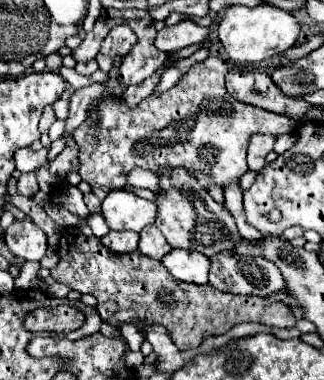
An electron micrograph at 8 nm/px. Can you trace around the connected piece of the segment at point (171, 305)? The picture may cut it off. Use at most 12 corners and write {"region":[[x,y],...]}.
{"region":[[61,232],[55,282],[179,350],[235,324],[295,326],[275,300],[175,280],[159,260]]}

